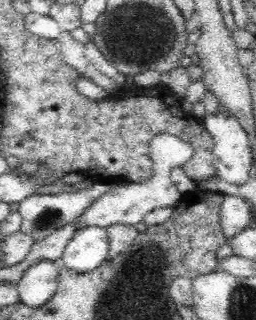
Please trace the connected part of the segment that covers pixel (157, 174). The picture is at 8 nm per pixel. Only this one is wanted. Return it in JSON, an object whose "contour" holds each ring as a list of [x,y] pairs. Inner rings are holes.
{"contour":[[[167,133],[153,136],[149,144],[149,156],[152,160],[151,176],[145,181],[135,183],[123,182],[122,185],[115,185],[103,196],[95,198],[83,210],[83,214],[77,216],[77,219],[73,222],[74,228],[81,230],[89,226],[97,226],[107,229],[112,224],[117,224],[117,222],[135,225],[137,222],[144,220],[145,214],[151,208],[171,206],[175,202],[179,204],[183,195],[170,179],[171,168],[184,165],[193,156],[193,153],[193,147],[176,136]]]}

